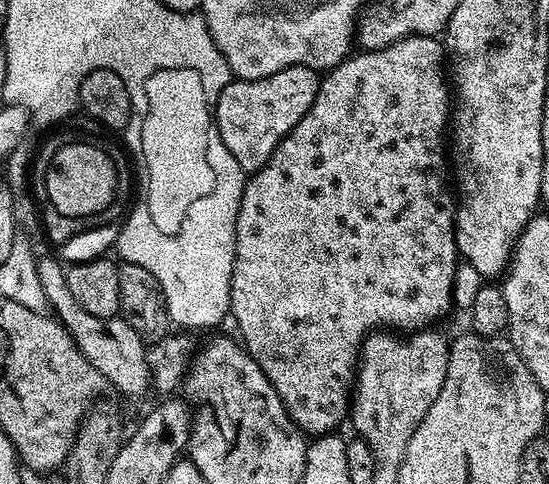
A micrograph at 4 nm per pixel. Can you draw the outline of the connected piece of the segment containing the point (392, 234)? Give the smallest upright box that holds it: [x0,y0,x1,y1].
[229,35,459,436]

